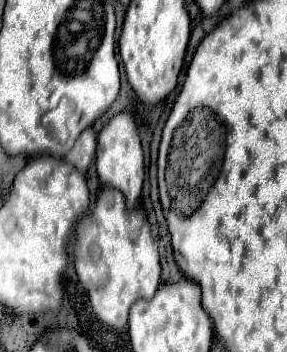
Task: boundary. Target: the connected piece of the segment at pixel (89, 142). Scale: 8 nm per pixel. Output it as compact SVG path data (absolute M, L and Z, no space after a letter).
M86 128L64 160L68 160L68 164L72 164L78 172L86 172L88 166L92 164L94 154L96 154L96 134L92 128Z

